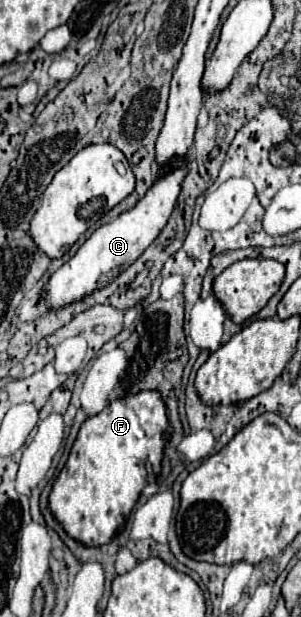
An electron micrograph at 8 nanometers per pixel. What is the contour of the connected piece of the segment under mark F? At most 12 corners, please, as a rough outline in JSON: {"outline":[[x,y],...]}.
{"outline":[[157,390],[89,416],[49,494],[65,532],[109,544],[157,482]]}

